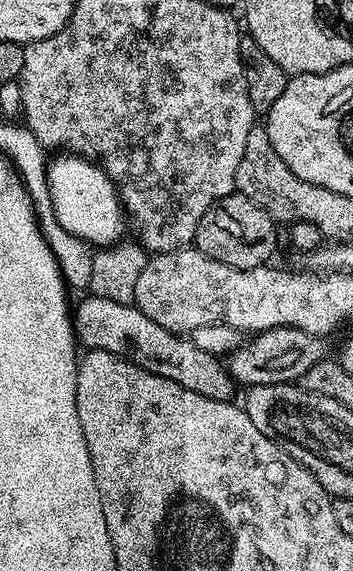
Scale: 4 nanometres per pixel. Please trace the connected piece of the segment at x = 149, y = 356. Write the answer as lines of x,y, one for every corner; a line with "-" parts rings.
87,296
72,314
74,324
74,333
79,343
83,342
86,350
103,350
112,352
116,356
128,359
129,362
135,362
140,368
152,372
156,376
164,376
168,380
176,380
184,388
192,392
200,392
200,396
208,396
208,400
220,400
221,402
231,401
235,396
234,389
236,383
226,369
223,359
216,354
209,354
196,344
190,342
189,337
179,336
175,331
168,328
160,328
156,320
148,320
144,312
140,312
137,306
131,303
117,303
115,300

